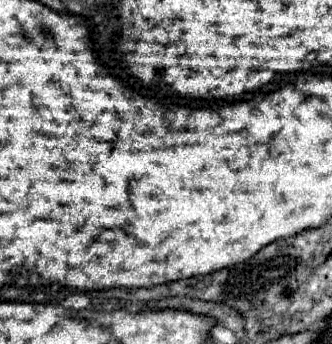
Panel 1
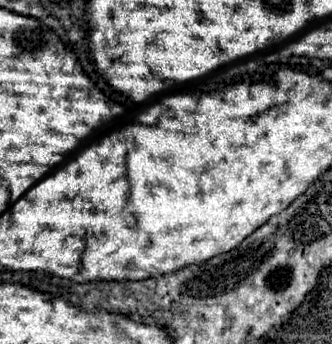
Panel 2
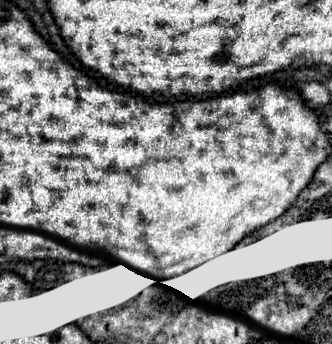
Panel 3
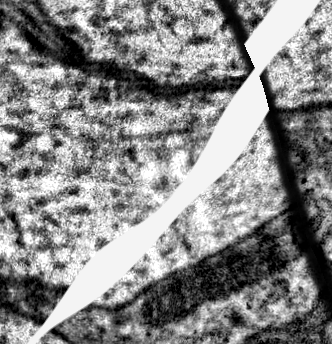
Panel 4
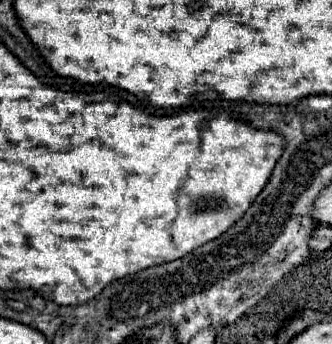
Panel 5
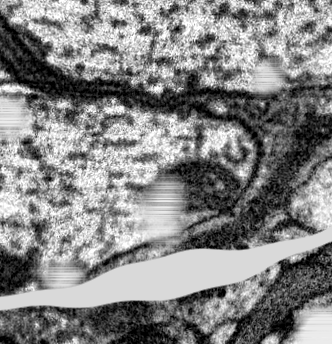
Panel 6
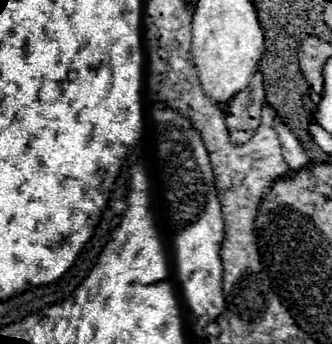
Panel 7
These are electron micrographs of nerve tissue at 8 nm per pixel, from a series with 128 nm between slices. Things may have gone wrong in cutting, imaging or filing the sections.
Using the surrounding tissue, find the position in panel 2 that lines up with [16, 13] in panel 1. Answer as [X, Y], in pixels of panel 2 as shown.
[23, 26]

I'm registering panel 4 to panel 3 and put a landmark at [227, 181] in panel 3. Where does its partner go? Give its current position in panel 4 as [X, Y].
[259, 184]

